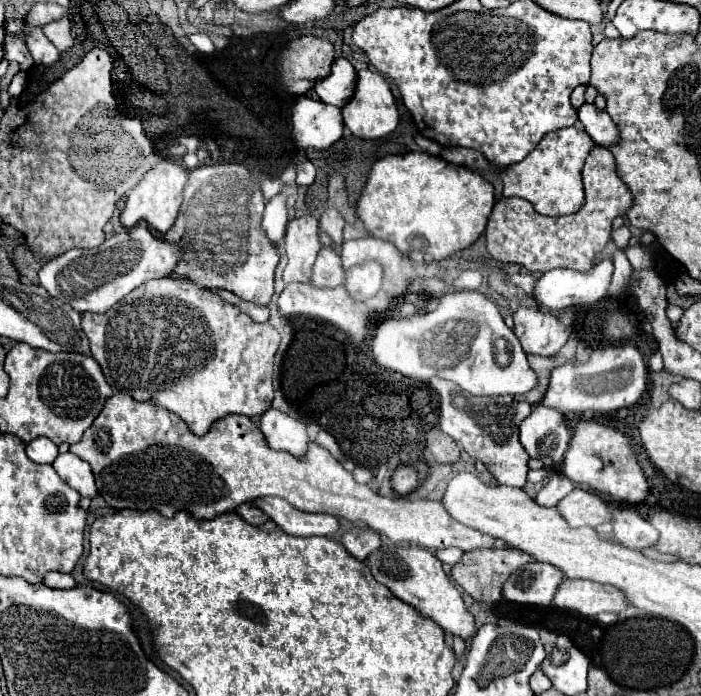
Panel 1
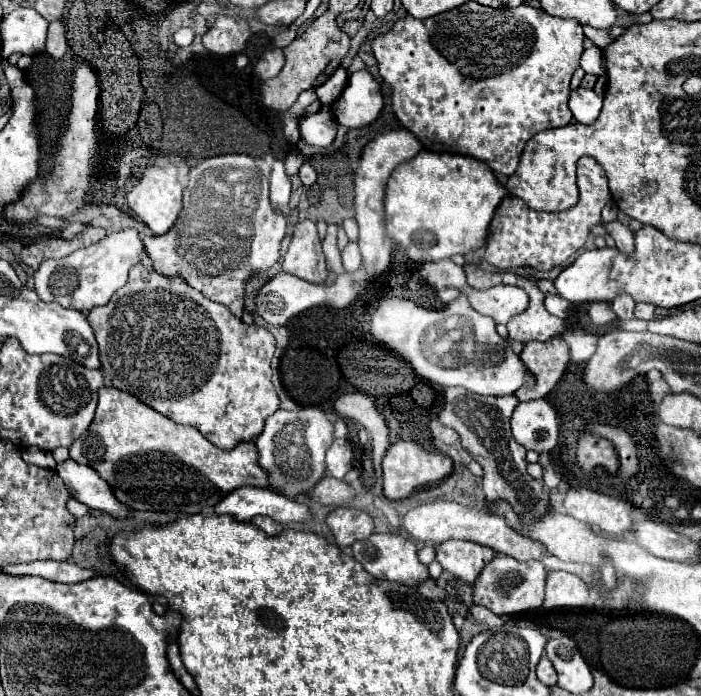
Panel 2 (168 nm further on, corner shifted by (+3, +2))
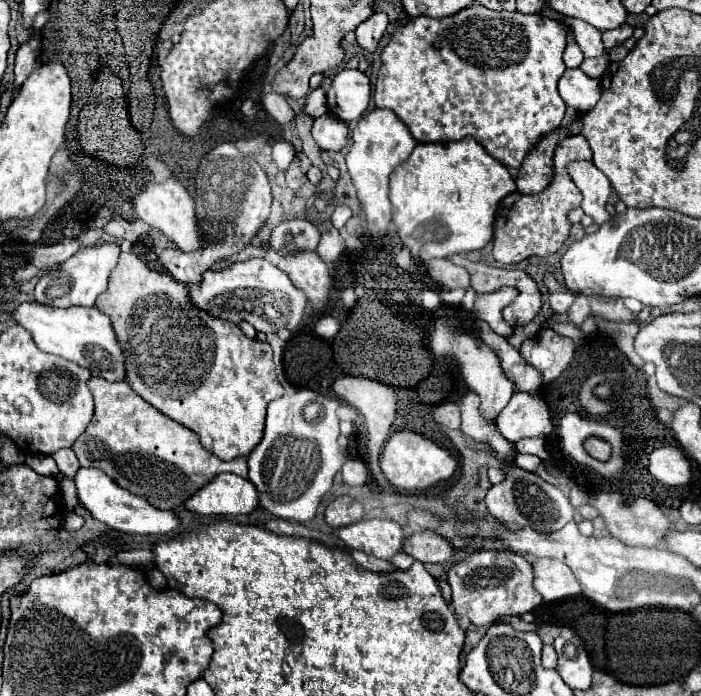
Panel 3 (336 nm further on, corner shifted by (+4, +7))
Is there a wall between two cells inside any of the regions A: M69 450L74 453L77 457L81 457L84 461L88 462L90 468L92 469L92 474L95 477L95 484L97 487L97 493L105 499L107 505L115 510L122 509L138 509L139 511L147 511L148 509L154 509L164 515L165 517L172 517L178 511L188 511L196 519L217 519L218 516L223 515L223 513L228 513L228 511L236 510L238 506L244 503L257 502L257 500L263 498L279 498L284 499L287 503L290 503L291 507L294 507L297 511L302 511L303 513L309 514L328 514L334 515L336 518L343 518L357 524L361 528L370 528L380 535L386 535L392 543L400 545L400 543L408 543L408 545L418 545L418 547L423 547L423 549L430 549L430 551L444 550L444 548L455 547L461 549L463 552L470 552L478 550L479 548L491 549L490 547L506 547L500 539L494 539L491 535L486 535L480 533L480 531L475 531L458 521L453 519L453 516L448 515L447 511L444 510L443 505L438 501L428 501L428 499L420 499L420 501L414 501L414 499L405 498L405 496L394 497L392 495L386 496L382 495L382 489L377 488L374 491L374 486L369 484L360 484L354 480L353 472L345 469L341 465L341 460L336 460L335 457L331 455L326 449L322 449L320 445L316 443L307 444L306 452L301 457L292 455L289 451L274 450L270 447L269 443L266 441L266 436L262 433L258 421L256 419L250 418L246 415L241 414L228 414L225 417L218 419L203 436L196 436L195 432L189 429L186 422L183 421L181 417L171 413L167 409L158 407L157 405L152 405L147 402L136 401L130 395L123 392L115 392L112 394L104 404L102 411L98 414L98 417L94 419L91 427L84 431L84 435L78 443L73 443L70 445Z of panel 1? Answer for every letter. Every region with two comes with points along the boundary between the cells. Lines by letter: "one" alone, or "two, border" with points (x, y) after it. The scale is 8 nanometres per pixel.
A: one

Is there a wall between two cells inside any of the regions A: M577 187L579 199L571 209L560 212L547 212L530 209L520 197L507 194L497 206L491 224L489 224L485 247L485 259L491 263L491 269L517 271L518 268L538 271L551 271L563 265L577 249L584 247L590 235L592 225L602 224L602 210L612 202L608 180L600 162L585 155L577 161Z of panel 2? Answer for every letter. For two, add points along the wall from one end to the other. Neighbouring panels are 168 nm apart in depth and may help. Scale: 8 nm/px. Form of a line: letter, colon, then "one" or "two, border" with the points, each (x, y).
A: one

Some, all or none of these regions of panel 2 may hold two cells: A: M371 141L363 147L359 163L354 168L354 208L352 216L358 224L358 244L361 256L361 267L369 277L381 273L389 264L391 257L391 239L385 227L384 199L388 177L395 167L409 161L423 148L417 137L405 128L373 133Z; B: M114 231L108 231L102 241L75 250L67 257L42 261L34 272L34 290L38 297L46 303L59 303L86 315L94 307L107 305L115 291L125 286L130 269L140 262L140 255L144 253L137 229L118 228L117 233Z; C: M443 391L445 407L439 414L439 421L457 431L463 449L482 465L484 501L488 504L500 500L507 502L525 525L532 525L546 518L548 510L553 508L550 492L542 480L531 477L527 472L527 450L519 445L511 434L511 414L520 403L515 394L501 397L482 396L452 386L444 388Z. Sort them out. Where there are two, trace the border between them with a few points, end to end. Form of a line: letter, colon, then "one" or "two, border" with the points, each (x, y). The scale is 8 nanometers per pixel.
A: one
B: one
C: one

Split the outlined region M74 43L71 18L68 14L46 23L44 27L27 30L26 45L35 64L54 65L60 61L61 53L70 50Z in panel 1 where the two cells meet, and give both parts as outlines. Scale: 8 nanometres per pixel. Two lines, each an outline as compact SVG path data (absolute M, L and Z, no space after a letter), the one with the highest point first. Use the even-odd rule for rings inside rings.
M68 14L60 19L56 19L56 21L46 23L41 28L46 39L49 39L58 52L62 53L73 47L75 41L72 33L71 18Z
M40 27L27 30L26 45L32 54L35 64L50 66L61 59L61 52L58 52L49 39L46 39Z

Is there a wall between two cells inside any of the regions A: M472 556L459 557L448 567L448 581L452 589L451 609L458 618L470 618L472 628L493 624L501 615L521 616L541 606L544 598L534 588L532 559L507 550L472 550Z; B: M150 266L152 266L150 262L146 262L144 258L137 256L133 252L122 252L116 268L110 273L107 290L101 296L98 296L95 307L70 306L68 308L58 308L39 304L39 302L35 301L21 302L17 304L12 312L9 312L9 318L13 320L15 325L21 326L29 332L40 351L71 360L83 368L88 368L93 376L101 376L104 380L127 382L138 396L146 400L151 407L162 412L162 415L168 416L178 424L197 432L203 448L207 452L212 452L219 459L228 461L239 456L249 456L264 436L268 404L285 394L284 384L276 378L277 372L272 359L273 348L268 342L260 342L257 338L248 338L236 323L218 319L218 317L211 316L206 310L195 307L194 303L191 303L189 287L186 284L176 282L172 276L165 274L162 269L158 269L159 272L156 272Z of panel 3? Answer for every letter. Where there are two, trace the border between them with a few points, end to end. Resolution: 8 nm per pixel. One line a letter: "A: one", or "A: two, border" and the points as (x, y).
A: one
B: two, border (95, 307), (109, 318), (109, 322), (112, 325), (120, 351), (124, 356), (125, 380)

